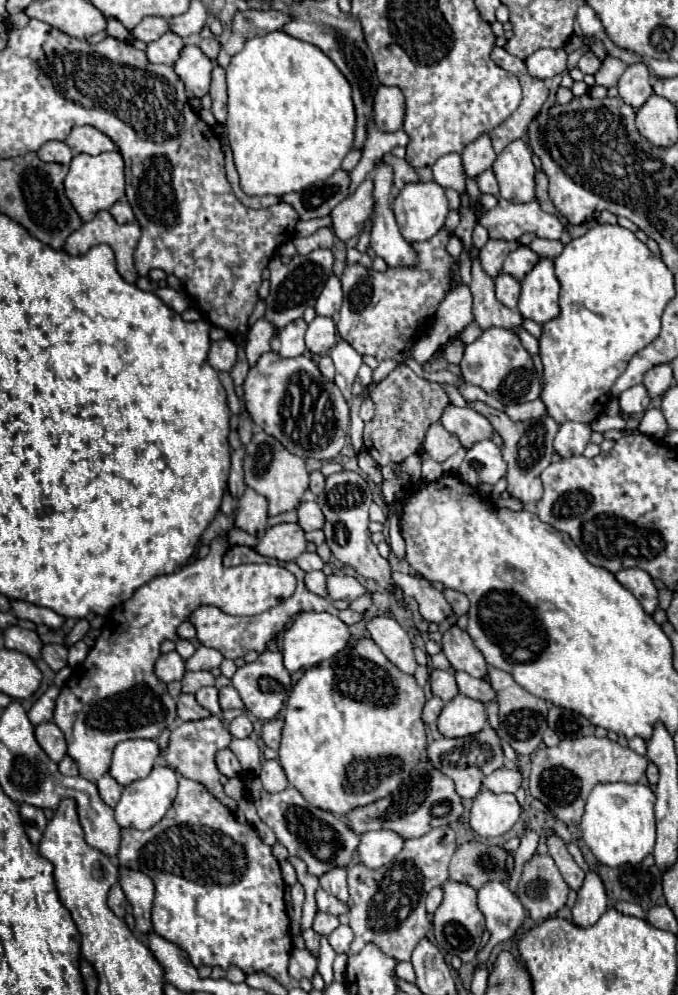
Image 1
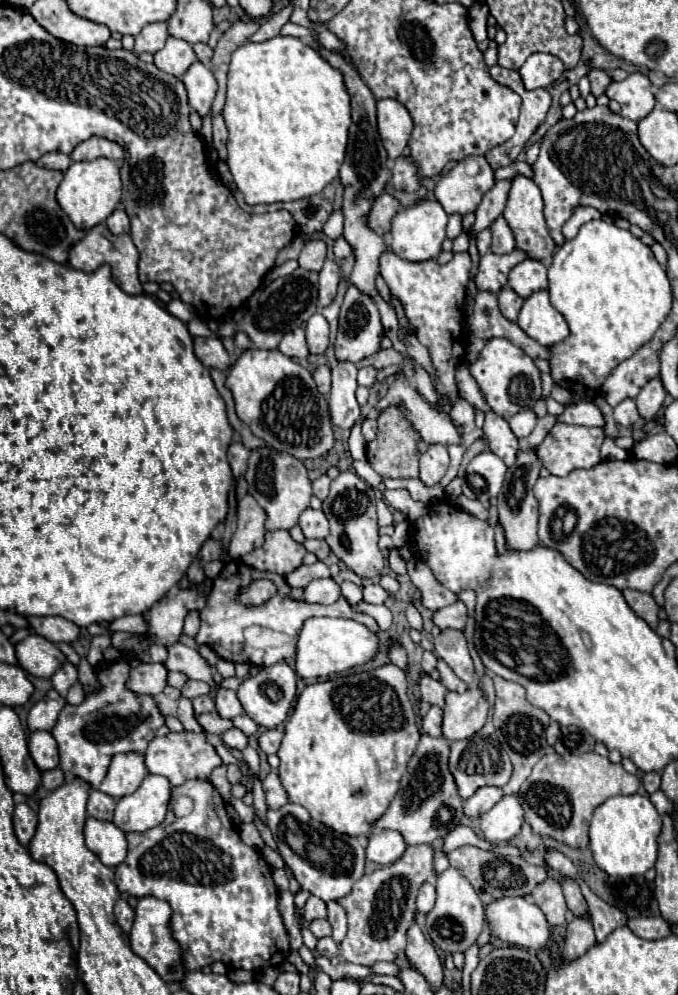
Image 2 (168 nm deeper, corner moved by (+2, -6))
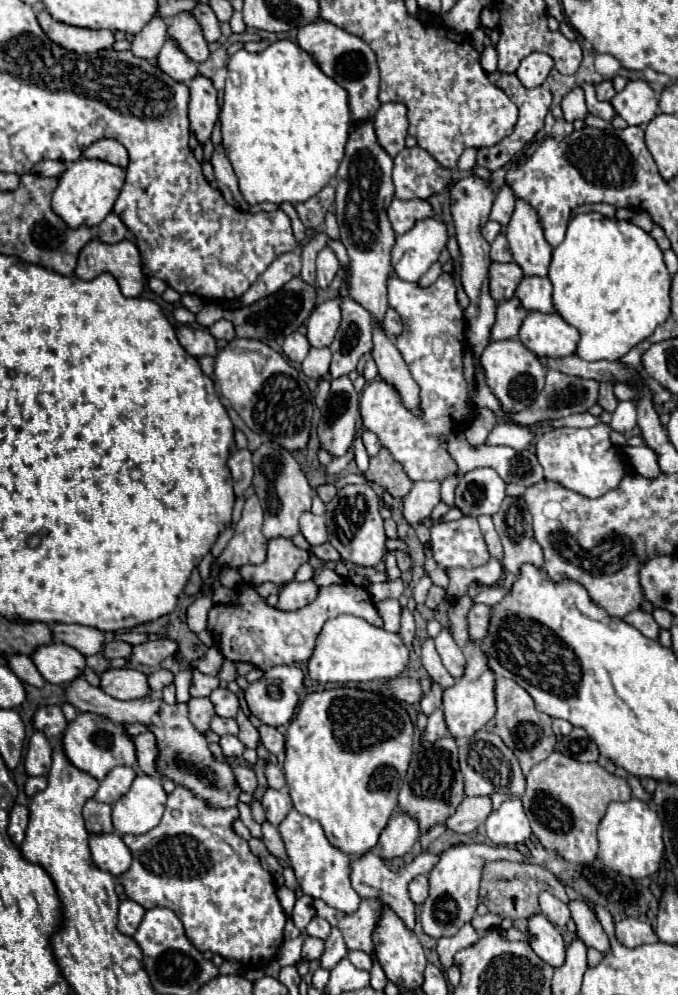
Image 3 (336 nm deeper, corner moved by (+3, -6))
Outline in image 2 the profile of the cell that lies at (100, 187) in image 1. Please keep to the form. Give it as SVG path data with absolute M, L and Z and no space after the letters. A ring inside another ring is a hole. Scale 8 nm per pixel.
M101 157L95 161L81 161L71 163L63 175L63 181L57 189L57 201L61 209L69 215L73 225L81 231L87 231L99 223L103 223L121 201L121 179L119 179L119 165L113 159Z

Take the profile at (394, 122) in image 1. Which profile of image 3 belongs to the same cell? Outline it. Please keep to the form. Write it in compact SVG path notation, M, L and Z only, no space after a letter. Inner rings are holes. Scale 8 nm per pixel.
M384 103L374 115L374 129L382 149L396 157L404 149L404 139L408 135L406 107L400 103Z

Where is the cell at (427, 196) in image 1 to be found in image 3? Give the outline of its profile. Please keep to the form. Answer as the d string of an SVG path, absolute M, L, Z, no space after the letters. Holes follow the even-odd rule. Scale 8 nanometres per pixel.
M418 221L414 229L396 237L396 245L392 249L394 273L404 281L418 283L430 265L438 261L442 249L446 249L446 241L448 233L442 221Z

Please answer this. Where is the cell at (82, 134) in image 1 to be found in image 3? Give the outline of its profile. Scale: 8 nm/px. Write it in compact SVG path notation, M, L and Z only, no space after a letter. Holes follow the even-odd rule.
M100 139L100 141L92 143L82 155L88 157L88 159L108 161L108 163L118 165L118 167L122 167L122 169L128 167L128 151L126 151L124 145L118 143L116 139Z

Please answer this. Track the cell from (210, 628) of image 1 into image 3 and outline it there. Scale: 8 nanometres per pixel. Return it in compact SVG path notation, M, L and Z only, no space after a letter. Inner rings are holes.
M352 581L320 587L318 597L298 611L280 611L276 607L268 607L266 599L262 599L256 593L256 587L252 585L242 585L238 593L240 593L238 603L212 607L208 615L208 629L218 633L220 653L226 659L246 661L262 671L268 671L276 665L294 665L308 661L312 657L316 637L322 631L324 623L342 613L362 617L370 625L382 627L382 617L378 615L368 589L354 585Z

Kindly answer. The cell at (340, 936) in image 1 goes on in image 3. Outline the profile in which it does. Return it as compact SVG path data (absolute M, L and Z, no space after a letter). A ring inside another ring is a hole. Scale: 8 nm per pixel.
M306 937L302 943L302 959L306 961L314 961L320 959L320 955L324 953L324 941L316 939L316 937Z

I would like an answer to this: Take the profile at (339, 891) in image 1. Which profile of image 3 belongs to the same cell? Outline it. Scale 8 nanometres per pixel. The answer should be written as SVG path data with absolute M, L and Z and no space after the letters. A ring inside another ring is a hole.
M332 929L332 933L328 935L328 939L324 943L324 953L320 957L320 965L330 971L340 959L346 957L346 953L348 953L348 947L344 943L342 933L338 929Z

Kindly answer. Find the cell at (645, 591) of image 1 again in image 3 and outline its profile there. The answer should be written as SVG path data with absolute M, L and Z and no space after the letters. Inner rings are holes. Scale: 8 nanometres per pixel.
M642 609L638 611L632 611L624 617L624 621L632 627L636 627L642 635L646 635L648 639L658 639L658 633L660 633L660 627L656 625L654 617L650 613L644 613Z

